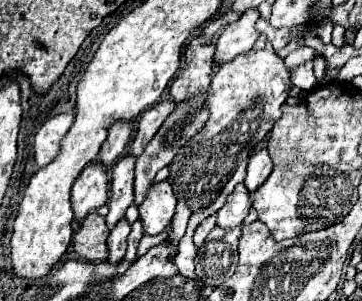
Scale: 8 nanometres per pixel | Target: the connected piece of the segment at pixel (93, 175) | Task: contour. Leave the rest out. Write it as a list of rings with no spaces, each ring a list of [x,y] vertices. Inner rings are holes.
[[[97,161],[87,165],[81,177],[75,181],[71,191],[71,201],[75,201],[75,221],[81,223],[93,209],[107,203],[107,169]]]

